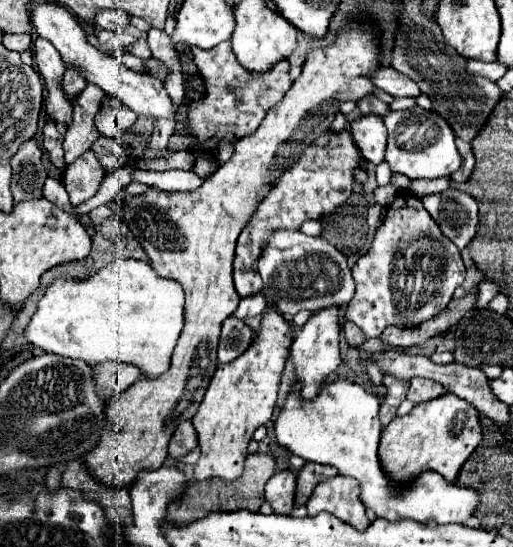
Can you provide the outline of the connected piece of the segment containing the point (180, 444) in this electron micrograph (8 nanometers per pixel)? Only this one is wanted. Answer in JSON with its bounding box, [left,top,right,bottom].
[169,421,197,457]

